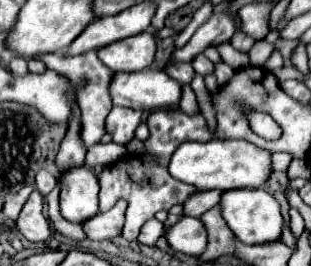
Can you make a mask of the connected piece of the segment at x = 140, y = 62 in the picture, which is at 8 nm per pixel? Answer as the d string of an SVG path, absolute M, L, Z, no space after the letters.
M143 31L139 35L121 39L119 43L107 45L97 53L109 69L115 73L135 73L135 71L145 71L151 67L155 59L155 39L151 33Z

